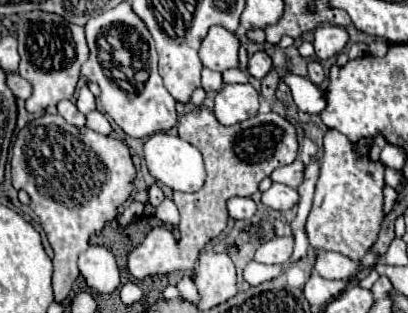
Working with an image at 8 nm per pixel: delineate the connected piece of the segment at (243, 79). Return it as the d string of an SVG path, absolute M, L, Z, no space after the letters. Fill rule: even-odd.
M226 69L222 73L224 83L248 83L248 73L240 71L240 69Z

